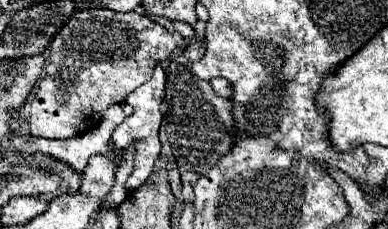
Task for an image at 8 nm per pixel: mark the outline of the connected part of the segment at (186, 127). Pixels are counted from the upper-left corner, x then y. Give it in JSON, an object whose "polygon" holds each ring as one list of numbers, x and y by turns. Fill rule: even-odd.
{"polygon":[[189,44,189,50,171,60,167,68,165,98,161,108,173,156,179,166,185,204,193,202,193,186,201,178,201,174,205,174,211,166,215,166,217,158,229,152,229,146,233,146,233,130,235,130,235,122,231,118,231,100,213,94,209,82,197,78,189,68,193,62,203,58,203,52,205,50,199,44]]}

